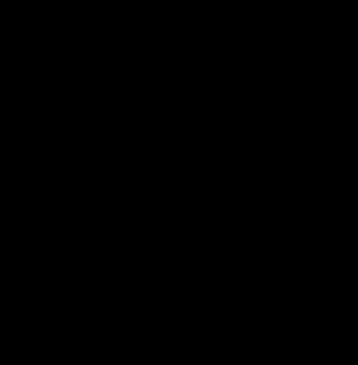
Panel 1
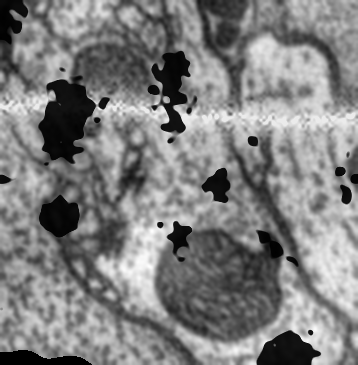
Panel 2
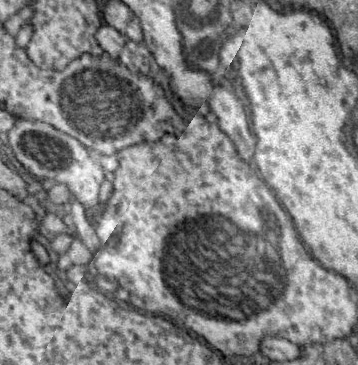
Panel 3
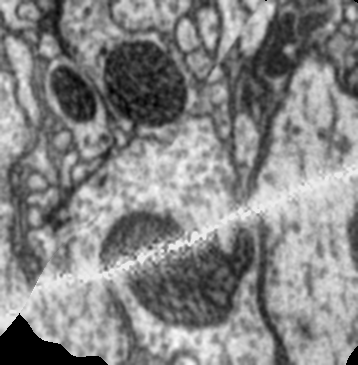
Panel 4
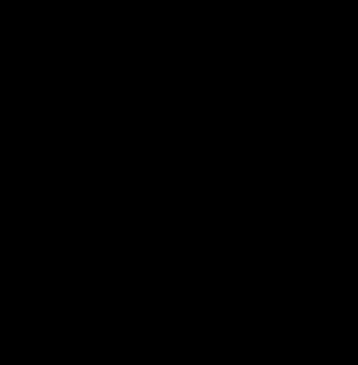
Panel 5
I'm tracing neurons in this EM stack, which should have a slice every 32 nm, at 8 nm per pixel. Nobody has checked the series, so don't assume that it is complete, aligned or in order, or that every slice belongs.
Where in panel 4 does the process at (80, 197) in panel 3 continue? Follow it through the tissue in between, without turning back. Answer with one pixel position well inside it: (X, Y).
(70, 96)

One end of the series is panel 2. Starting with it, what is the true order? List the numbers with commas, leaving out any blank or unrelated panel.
2, 3, 4

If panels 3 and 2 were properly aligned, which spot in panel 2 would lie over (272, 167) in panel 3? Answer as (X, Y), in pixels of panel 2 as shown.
(279, 191)

